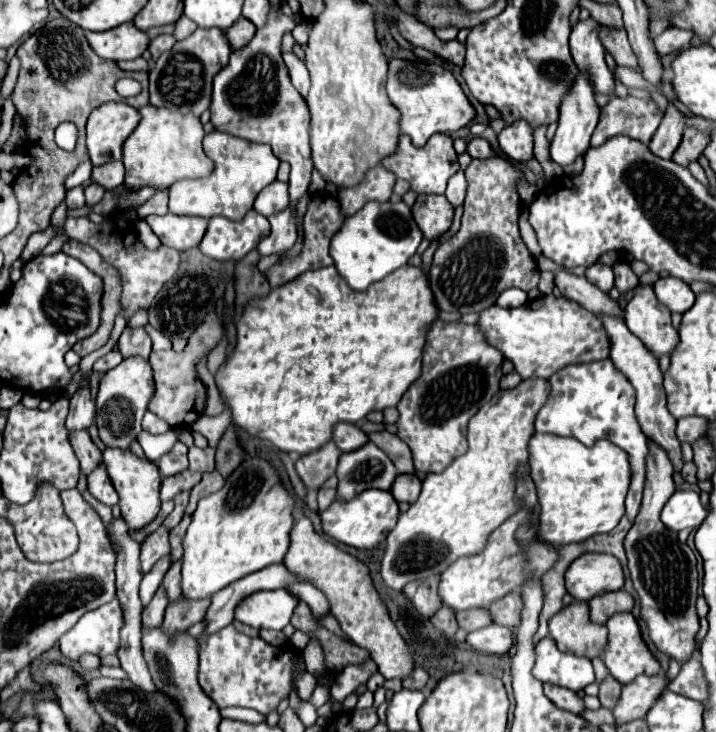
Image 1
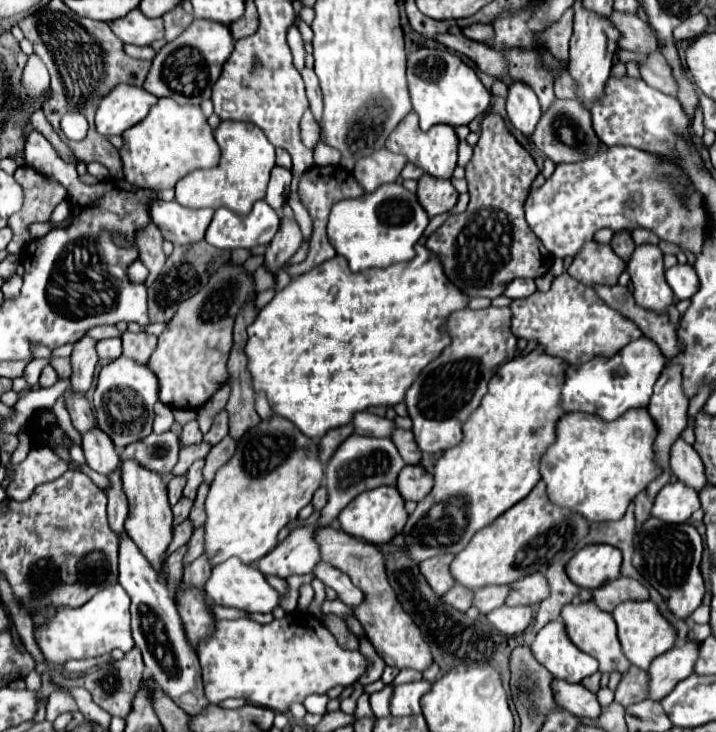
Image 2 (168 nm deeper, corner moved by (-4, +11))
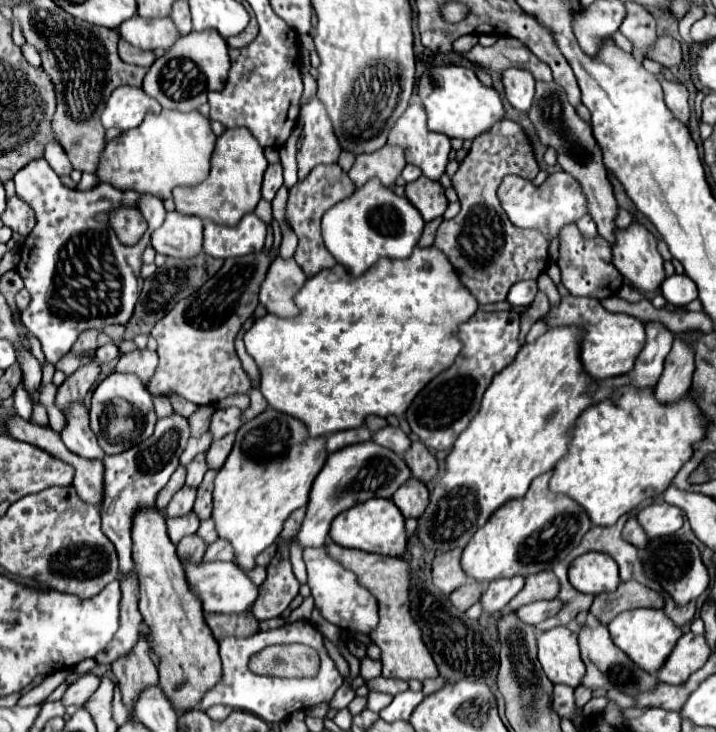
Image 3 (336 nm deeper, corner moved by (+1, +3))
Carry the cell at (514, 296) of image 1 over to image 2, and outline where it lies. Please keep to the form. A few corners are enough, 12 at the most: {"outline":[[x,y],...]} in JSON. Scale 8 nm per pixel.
{"outline":[[517,279],[507,285],[505,295],[523,299],[537,291],[533,279]]}

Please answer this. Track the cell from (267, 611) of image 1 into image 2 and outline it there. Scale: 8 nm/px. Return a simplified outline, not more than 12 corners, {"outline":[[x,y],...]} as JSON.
{"outline":[[231,557],[205,585],[215,605],[271,613],[277,591]]}

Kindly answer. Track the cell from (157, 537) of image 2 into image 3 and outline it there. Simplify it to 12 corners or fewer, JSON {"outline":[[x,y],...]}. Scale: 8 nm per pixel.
{"outline":[[156,507],[132,519],[140,613],[178,713],[222,663]]}

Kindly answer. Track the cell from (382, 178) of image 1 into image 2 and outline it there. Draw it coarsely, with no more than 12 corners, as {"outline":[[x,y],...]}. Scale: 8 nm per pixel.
{"outline":[[383,147],[357,161],[353,175],[369,193],[393,183],[405,163]]}

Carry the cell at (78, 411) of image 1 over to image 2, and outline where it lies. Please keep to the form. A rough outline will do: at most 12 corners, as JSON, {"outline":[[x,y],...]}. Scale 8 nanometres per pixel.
{"outline":[[97,339],[73,345],[71,387],[85,393],[95,377]]}

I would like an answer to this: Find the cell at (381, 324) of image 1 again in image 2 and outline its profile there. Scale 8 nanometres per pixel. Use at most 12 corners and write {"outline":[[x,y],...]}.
{"outline":[[425,245],[337,255],[247,327],[249,373],[307,437],[393,407],[469,297]]}

